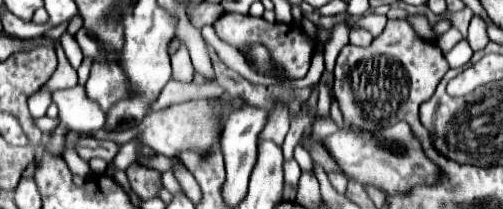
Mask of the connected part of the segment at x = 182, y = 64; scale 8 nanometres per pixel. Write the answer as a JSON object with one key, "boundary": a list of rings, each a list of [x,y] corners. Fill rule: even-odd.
{"boundary":[[[179,39],[179,51],[171,55],[171,65],[173,65],[173,79],[189,81],[193,77],[193,65],[183,39]]]}

